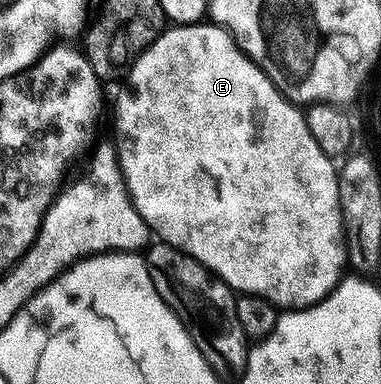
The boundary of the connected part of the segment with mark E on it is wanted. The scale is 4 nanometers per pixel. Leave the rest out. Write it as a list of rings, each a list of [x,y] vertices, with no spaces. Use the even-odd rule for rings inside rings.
[[[195,22],[167,27],[166,31],[160,34],[160,38],[156,38],[156,42],[152,46],[148,46],[144,50],[144,54],[140,54],[140,58],[134,60],[134,63],[128,69],[128,75],[130,75],[130,92],[124,93],[118,100],[119,142],[116,159],[119,168],[122,170],[122,179],[126,181],[126,190],[130,193],[130,201],[133,202],[134,209],[140,214],[140,218],[144,218],[144,222],[150,227],[151,233],[161,243],[170,244],[173,248],[180,248],[192,258],[196,258],[196,262],[200,262],[208,271],[213,272],[214,275],[222,279],[225,284],[234,289],[235,293],[245,294],[247,296],[259,296],[282,310],[301,310],[303,308],[309,308],[310,305],[318,303],[319,300],[326,299],[326,295],[338,285],[339,280],[343,279],[344,271],[342,272],[342,267],[345,269],[348,264],[348,257],[346,255],[346,230],[342,223],[342,203],[340,202],[340,194],[338,193],[338,172],[336,171],[335,161],[331,157],[326,156],[324,150],[320,150],[320,146],[316,146],[316,138],[312,138],[312,134],[308,130],[303,109],[291,104],[283,96],[282,91],[242,53],[241,48],[231,38],[229,32],[225,28],[218,27],[213,22]]]

